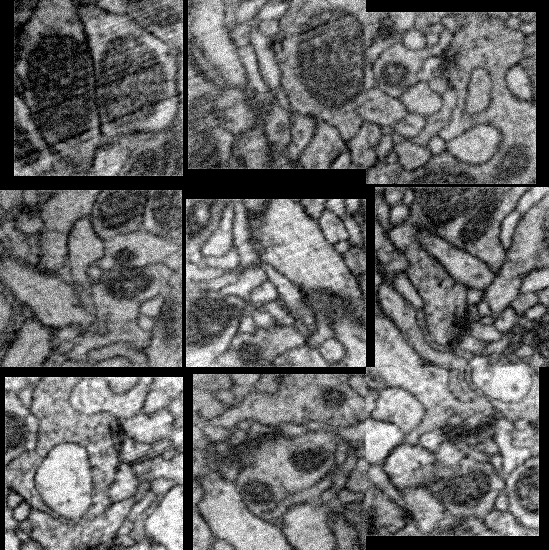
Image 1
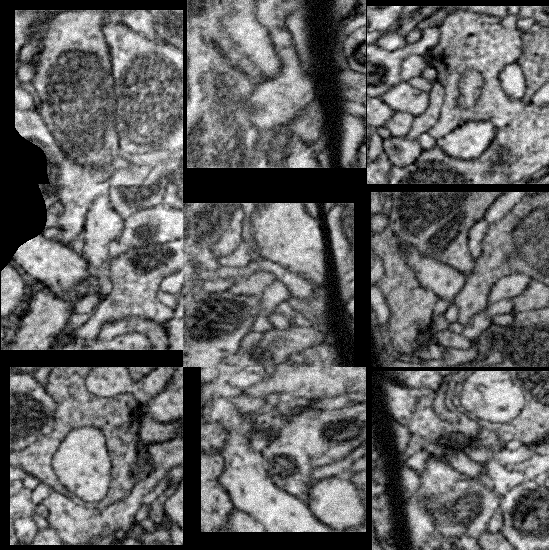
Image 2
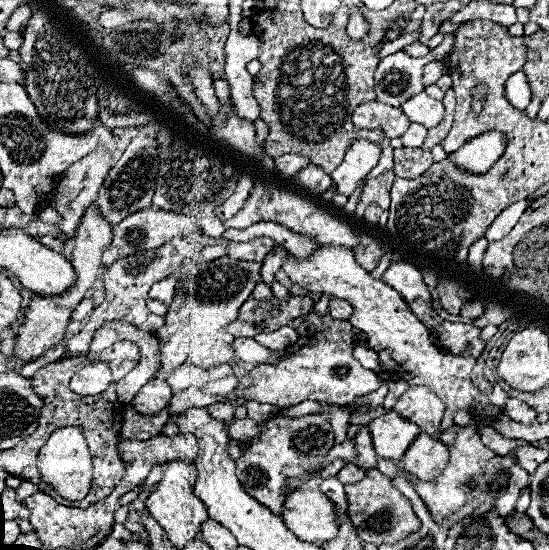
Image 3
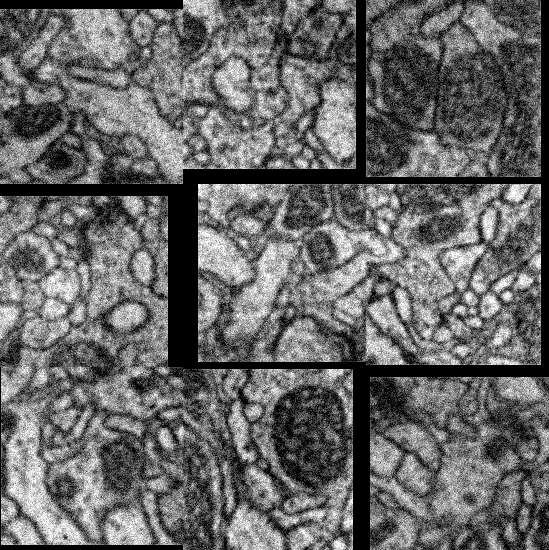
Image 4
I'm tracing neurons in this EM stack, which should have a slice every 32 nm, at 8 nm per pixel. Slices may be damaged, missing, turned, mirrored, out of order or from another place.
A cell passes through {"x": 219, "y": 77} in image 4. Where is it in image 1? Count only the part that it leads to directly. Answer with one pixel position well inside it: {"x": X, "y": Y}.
{"x": 64, "y": 482}

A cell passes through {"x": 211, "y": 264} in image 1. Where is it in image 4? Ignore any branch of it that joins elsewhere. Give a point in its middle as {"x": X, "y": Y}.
{"x": 95, "y": 35}

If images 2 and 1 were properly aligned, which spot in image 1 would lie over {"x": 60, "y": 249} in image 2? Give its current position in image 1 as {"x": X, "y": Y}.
{"x": 46, "y": 274}

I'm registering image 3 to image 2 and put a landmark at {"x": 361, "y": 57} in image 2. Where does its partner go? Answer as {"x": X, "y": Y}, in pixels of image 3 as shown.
{"x": 387, "y": 86}

